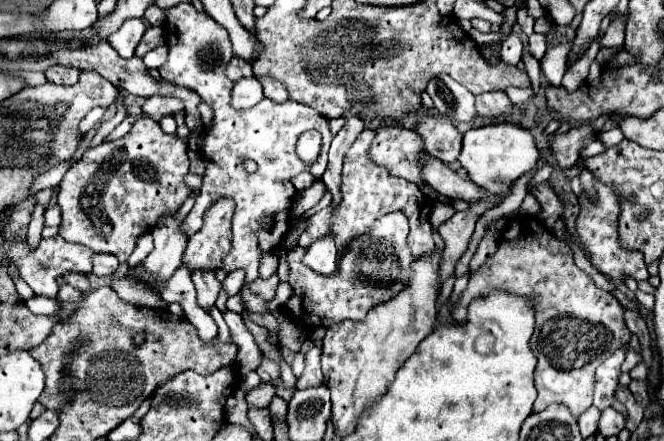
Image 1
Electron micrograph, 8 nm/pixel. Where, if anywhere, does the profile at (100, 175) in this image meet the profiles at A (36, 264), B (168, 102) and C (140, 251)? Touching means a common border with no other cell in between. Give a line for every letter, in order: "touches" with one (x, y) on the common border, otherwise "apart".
A: touches (76, 243)
B: touches (150, 117)
C: touches (135, 244)

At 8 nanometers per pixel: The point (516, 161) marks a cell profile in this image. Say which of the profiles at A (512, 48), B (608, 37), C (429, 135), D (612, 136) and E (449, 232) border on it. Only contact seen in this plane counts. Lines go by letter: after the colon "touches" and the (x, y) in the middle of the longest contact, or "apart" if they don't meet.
A: apart
B: apart
C: touches (460, 146)
D: apart
E: touches (491, 192)

